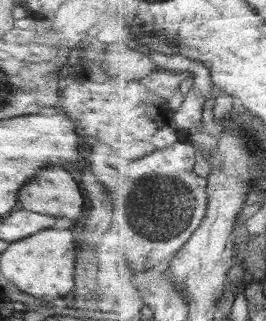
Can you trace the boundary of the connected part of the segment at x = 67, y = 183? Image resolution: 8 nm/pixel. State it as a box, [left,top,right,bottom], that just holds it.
[17,167,85,224]

